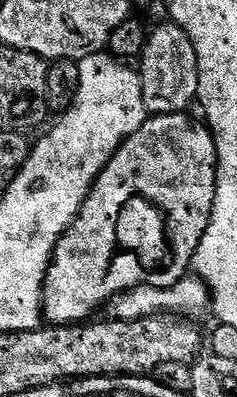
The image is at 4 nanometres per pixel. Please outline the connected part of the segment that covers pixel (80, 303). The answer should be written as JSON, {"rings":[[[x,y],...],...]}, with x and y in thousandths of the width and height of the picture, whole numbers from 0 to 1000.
{"rings":[[[768,282],[696,287],[692,292],[637,292],[553,345],[523,358],[477,388],[477,398],[426,428],[401,451],[401,466],[376,479],[359,509],[342,519],[333,544],[283,574],[278,589],[257,597],[215,642],[215,668],[198,673],[198,698],[181,713],[181,791],[194,814],[215,821],[346,819],[380,809],[418,773],[464,768],[468,758],[515,736],[549,725],[591,725],[624,715],[650,725],[709,725],[793,693],[806,675],[806,652],[823,647],[831,620],[882,569],[882,549],[907,506],[907,471],[916,469],[916,378],[907,353],[890,345],[890,325],[869,310],[802,302],[802,290]]]}

